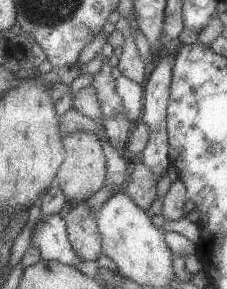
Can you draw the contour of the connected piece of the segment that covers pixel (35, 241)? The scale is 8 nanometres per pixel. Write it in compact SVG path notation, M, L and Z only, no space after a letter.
M58 214L44 215L30 233L30 243L37 247L40 259L75 266L81 261L73 251L65 230L64 219Z

